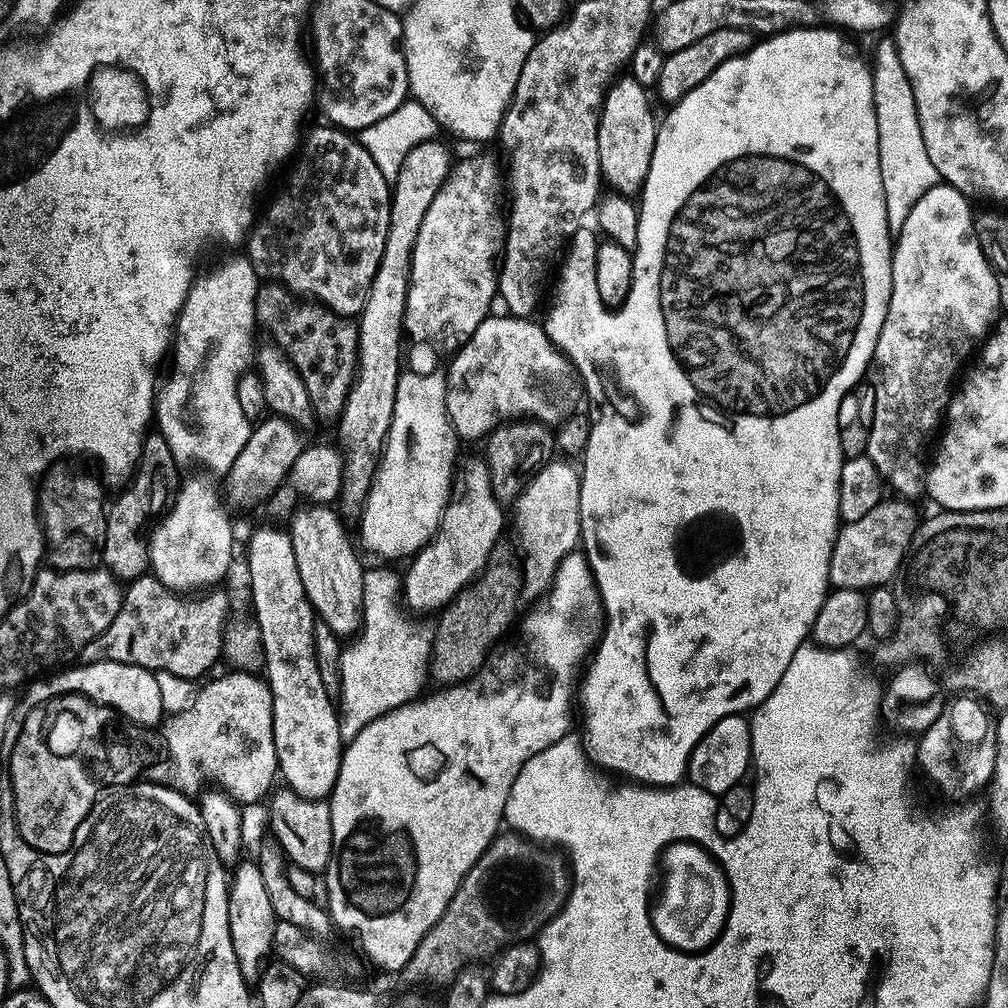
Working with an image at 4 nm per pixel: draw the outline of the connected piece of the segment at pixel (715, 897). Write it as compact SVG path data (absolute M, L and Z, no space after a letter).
M676 841L669 844L660 855L660 867L662 866L662 884L658 900L651 907L652 928L664 943L676 948L685 954L694 954L704 951L709 945L715 943L724 928L725 919L728 916L729 884L725 877L724 869L717 863L711 853L692 841Z

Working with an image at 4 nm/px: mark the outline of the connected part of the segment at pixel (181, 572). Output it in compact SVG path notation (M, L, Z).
M188 480L179 485L172 507L155 525L148 543L148 562L151 575L177 594L192 594L195 588L208 590L232 568L232 524L226 513L220 509L216 492L204 480Z

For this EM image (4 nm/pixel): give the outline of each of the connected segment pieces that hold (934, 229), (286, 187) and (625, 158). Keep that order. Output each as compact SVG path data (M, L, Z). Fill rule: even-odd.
M941 182L934 185L930 190L926 190L926 194L922 194L922 198L918 198L918 202L914 202L910 214L906 214L906 222L902 222L902 230L894 240L894 247L892 250L892 289L890 290L890 302L886 310L886 322L882 322L882 330L878 334L878 342L876 343L876 349L872 355L872 362L870 365L870 387L874 390L874 418L872 419L870 430L868 431L868 451L866 455L880 473L881 481L883 481L887 487L889 484L889 486L896 491L893 493L899 494L904 498L916 498L912 496L916 496L919 492L923 493L925 491L924 474L926 471L926 452L924 456L924 447L927 446L928 439L932 436L932 431L934 431L934 436L937 429L941 427L942 421L946 415L950 393L954 388L954 381L961 371L960 363L971 354L972 347L974 347L976 343L977 347L977 345L991 333L998 320L996 311L1001 311L1002 308L1000 291L998 290L998 282L996 281L996 273L993 272L992 265L988 263L988 258L985 256L982 246L974 234L974 226L972 225L974 208L968 205L968 200L969 197L965 195L965 193L960 192L957 188L951 188L949 184Z
M335 126L323 127L312 129L309 127L307 129L306 135L302 140L302 147L291 165L293 168L289 170L288 177L285 178L284 185L280 188L280 193L269 202L268 209L265 212L263 209L259 213L258 219L252 225L252 231L246 237L246 249L248 248L246 259L254 266L257 276L267 278L272 282L279 282L295 293L307 294L309 297L315 298L319 303L326 305L328 309L338 316L356 318L364 311L364 303L368 297L368 291L372 289L372 283L378 274L378 266L382 262L382 250L386 250L386 234L390 226L390 210L392 209L392 188L388 179L382 174L382 170L378 170L378 165L374 163L374 158L370 158L366 154L364 147L360 145L360 141L355 135Z
M620 78L608 89L604 105L600 111L598 126L598 158L603 183L608 184L613 193L625 197L635 197L646 182L650 170L650 158L656 145L658 116L652 113L645 85L631 78Z

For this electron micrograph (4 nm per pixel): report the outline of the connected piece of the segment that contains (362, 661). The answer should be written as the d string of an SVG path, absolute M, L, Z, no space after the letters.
M369 567L364 573L364 589L362 590L362 606L364 618L358 633L360 652L350 655L341 662L341 698L338 701L340 717L340 739L347 742L354 739L367 724L374 722L382 714L394 710L403 704L411 704L425 691L424 679L430 676L430 661L432 658L433 633L428 632L416 620L411 620L400 609L402 606L402 580L388 568Z

